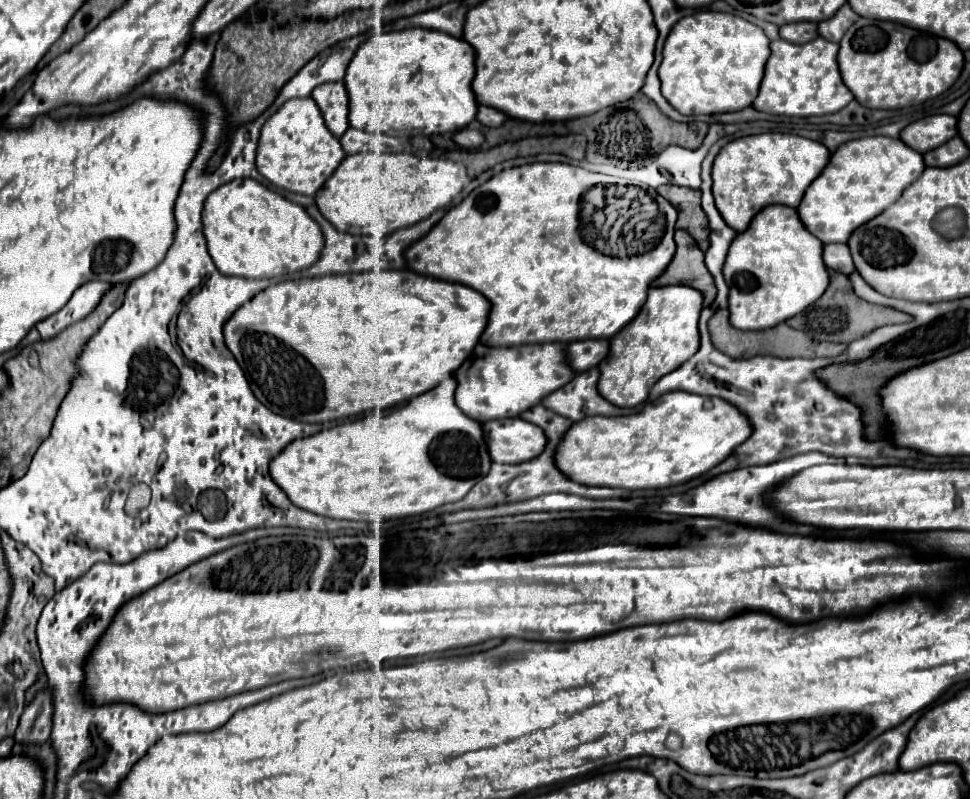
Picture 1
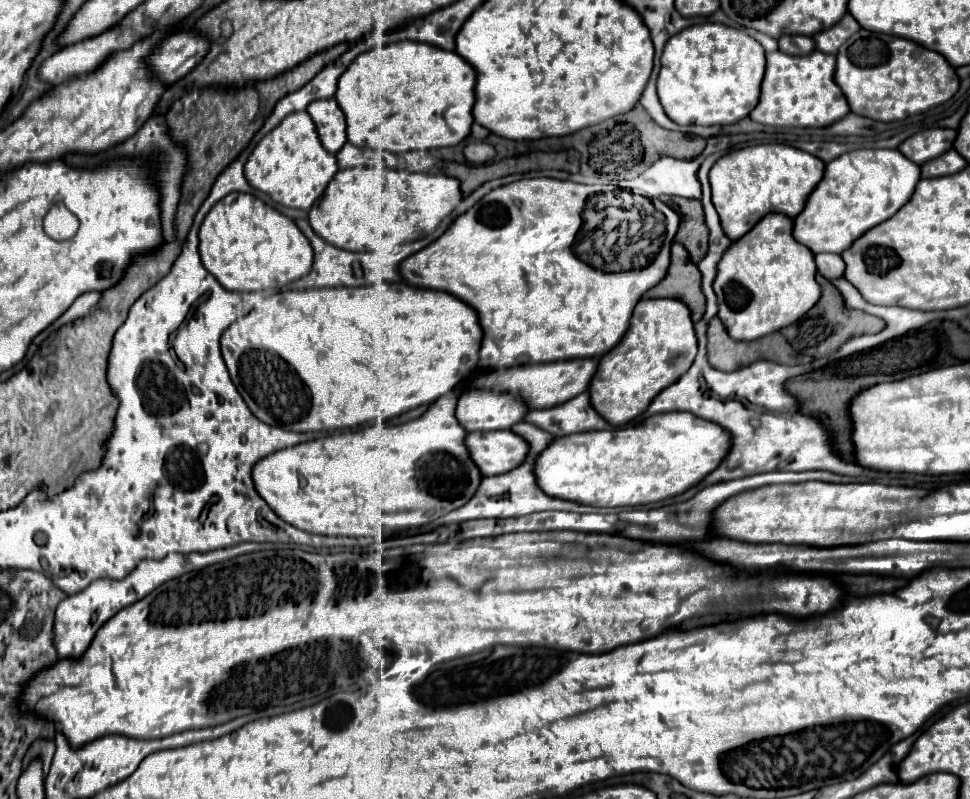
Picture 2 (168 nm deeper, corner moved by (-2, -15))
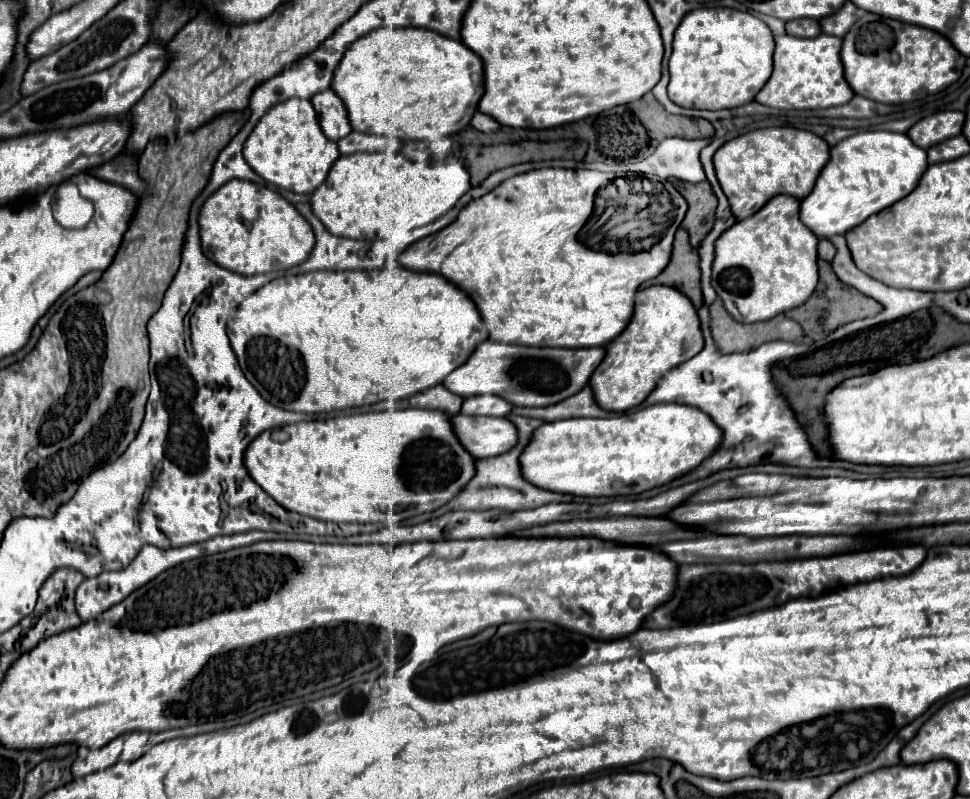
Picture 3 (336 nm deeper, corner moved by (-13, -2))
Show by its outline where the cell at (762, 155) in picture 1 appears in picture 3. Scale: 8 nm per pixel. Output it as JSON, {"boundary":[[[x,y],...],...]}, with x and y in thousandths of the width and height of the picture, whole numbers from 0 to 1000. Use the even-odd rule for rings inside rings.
{"boundary":[[[794,159],[773,164],[746,179],[736,194],[736,207],[755,267],[761,277],[767,277],[800,244],[816,244],[825,252],[831,249],[854,199],[856,181],[847,171],[819,159]]]}

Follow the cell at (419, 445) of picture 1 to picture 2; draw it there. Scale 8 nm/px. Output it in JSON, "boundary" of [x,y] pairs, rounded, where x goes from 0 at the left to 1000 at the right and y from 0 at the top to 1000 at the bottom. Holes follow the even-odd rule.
{"boundary":[[[475,481],[455,496],[442,513],[424,528],[399,533],[389,528],[370,541],[354,541],[327,548],[302,561],[292,561],[261,581],[261,606],[277,636],[300,658],[333,671],[382,671],[393,673],[418,661],[430,661],[481,631],[496,603],[496,591],[484,573],[479,538],[469,523]]]}

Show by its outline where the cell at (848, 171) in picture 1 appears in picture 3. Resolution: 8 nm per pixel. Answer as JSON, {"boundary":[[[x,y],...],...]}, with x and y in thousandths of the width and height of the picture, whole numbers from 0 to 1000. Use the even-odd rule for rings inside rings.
{"boundary":[[[889,164],[889,166],[882,166],[882,169],[866,176],[862,184],[858,184],[856,202],[849,209],[849,214],[845,214],[845,222],[839,232],[839,239],[827,252],[825,274],[843,297],[872,294],[876,287],[891,279],[897,269],[903,269],[909,262],[915,262],[924,252],[938,244],[944,237],[955,209],[957,209],[955,189],[944,184],[940,179],[940,174],[936,174],[936,169],[932,169],[932,166],[920,166],[920,164]]]}

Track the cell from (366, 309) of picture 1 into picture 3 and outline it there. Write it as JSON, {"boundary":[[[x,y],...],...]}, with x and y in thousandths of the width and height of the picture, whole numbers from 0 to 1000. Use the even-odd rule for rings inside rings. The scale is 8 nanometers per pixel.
{"boundary":[[[414,332],[410,334],[396,334],[386,339],[320,339],[311,344],[297,344],[282,349],[268,359],[264,367],[260,367],[235,399],[235,422],[237,432],[247,452],[247,462],[254,469],[254,474],[264,484],[264,489],[280,507],[295,512],[295,514],[307,514],[307,517],[342,517],[342,514],[355,514],[363,509],[375,509],[390,502],[410,502],[419,499],[423,494],[429,494],[437,487],[443,487],[447,482],[454,482],[462,467],[466,467],[470,459],[478,457],[482,447],[491,439],[495,429],[503,424],[503,412],[499,409],[499,402],[489,382],[489,377],[466,352],[458,349],[449,342],[431,342],[423,339]]]}

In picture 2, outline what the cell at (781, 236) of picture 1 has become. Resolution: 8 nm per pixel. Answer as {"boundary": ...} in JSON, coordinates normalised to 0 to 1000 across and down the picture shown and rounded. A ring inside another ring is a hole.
{"boundary":[[[793,268],[782,275],[782,280],[776,283],[774,290],[770,290],[764,300],[758,300],[743,323],[743,330],[739,333],[739,345],[735,353],[735,363],[739,368],[739,395],[743,398],[745,408],[749,411],[752,421],[758,426],[778,426],[789,418],[801,416],[820,401],[824,401],[834,385],[840,383],[840,378],[846,370],[844,355],[840,353],[840,323],[834,310],[828,305],[822,305],[818,298],[818,275],[809,268]]]}

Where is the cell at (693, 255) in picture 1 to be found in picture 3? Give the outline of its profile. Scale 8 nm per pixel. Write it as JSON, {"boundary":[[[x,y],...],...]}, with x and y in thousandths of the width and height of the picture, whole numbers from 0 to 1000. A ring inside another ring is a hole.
{"boundary":[[[707,287],[697,289],[693,324],[689,334],[680,342],[680,352],[682,357],[693,357],[707,372],[711,372],[718,387],[726,382],[724,357],[722,357],[722,319],[711,307]]]}

